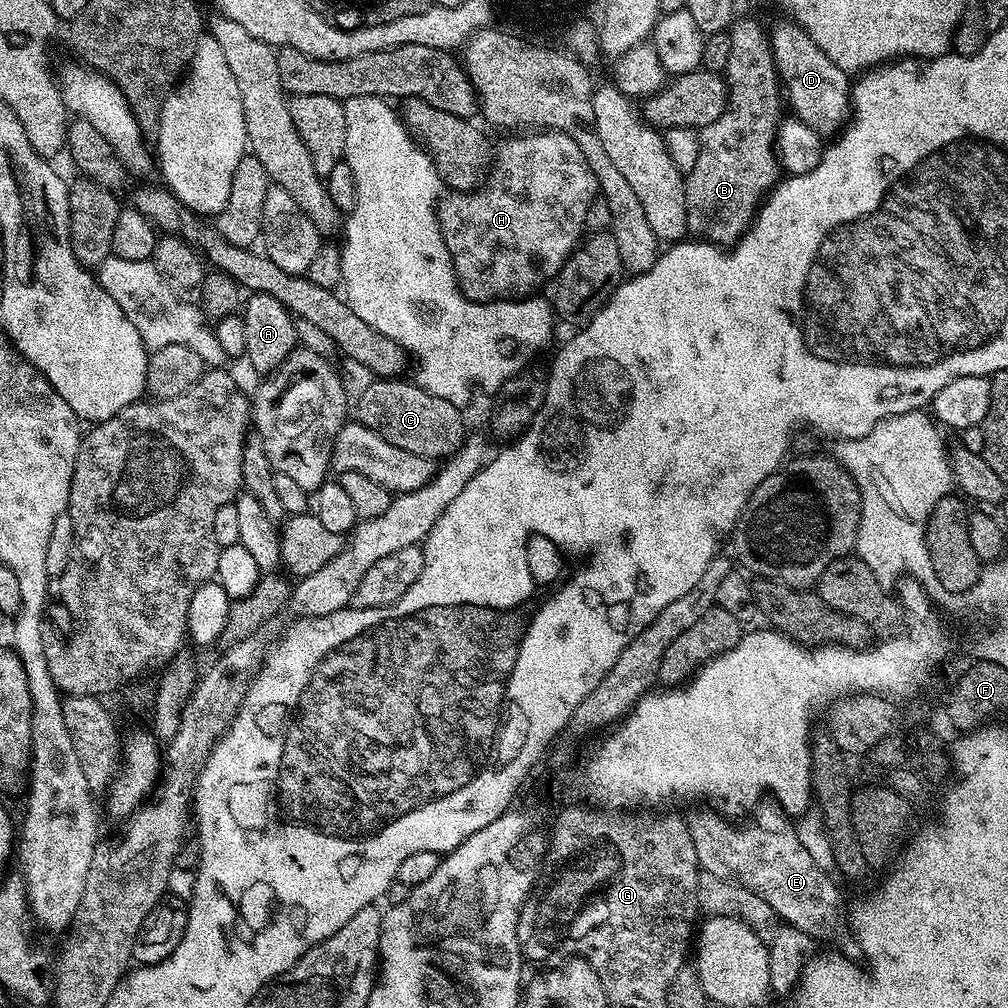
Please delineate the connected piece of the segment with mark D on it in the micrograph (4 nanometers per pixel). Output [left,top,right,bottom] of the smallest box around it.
[770,18,850,137]

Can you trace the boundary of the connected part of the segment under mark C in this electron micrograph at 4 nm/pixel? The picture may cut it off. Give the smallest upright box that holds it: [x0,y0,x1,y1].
[354,378,466,458]

